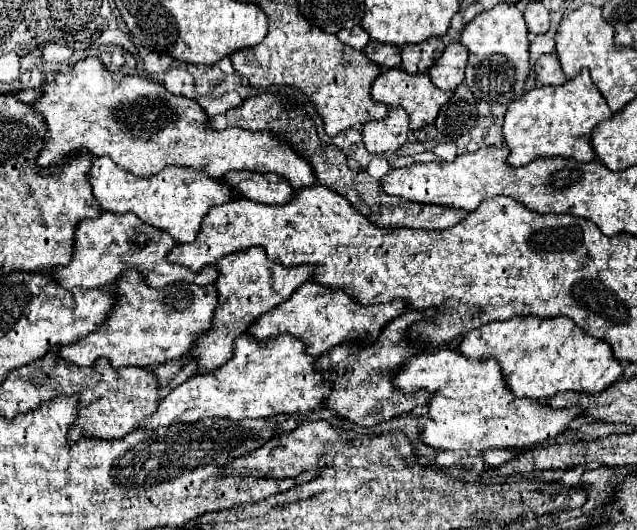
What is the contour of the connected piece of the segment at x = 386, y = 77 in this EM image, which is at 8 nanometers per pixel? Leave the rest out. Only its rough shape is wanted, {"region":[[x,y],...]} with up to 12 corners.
{"region":[[383,71],[371,97],[403,107],[409,127],[433,125],[453,93],[437,89],[429,75]]}

